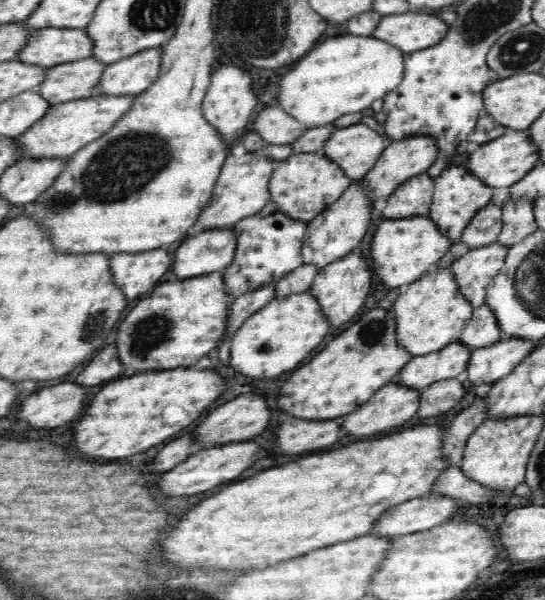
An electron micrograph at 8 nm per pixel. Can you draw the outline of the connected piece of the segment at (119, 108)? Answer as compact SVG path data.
M96 94L88 98L66 101L59 105L52 105L47 113L29 131L16 139L16 147L20 151L20 157L67 157L85 147L89 142L95 141L99 137L109 133L115 123L121 119L128 109L132 108L133 95L102 95Z

